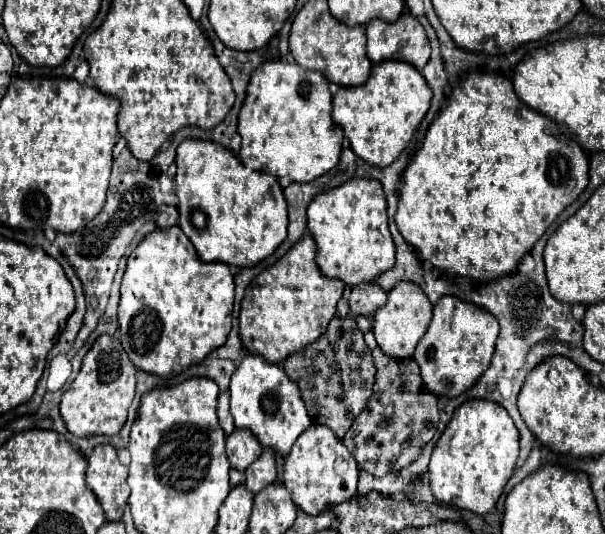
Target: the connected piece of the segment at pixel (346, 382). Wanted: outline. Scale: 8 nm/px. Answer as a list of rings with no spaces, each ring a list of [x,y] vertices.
[[[332,318],[318,340],[284,360],[284,370],[298,382],[310,418],[316,424],[328,426],[338,438],[348,432],[356,416],[366,408],[376,382],[372,350],[366,346],[364,332],[356,326],[354,318]]]

